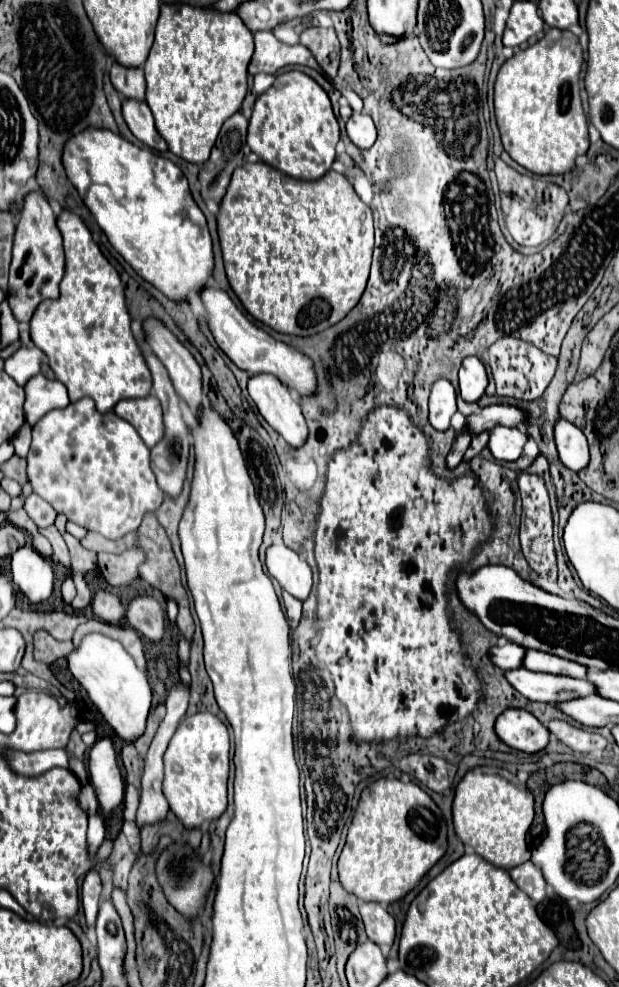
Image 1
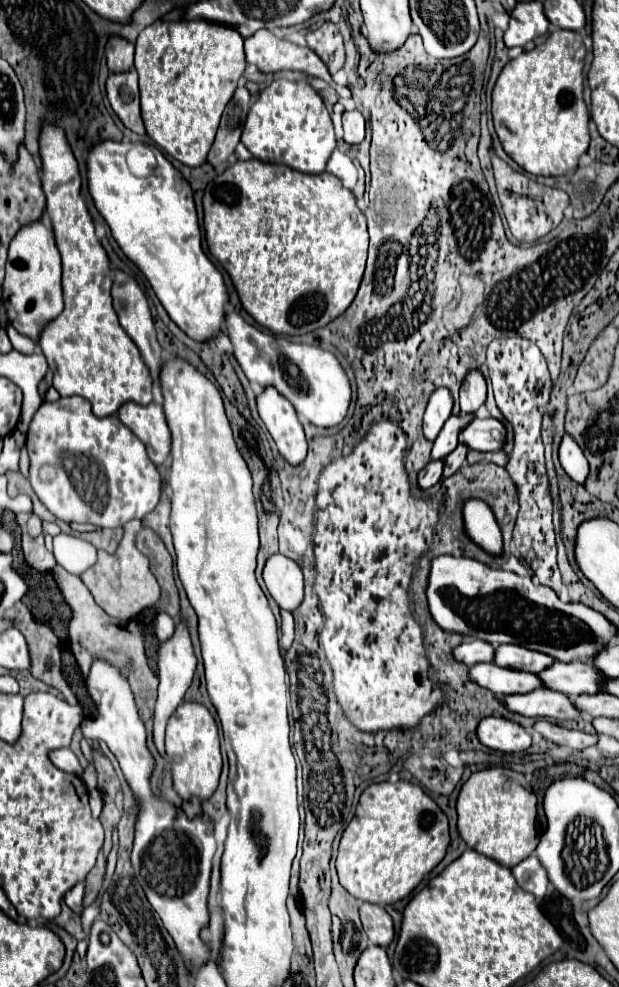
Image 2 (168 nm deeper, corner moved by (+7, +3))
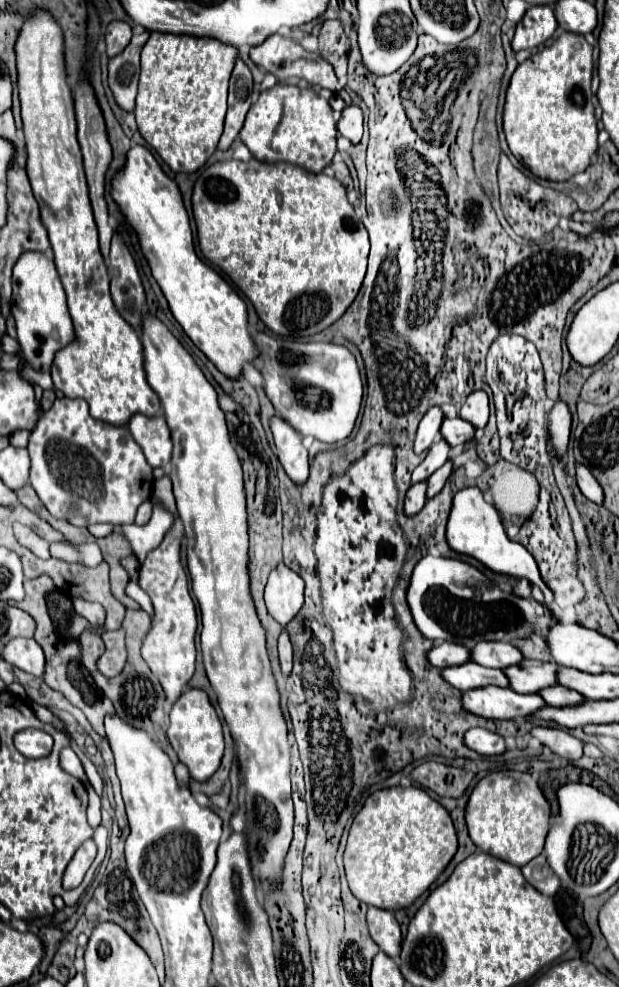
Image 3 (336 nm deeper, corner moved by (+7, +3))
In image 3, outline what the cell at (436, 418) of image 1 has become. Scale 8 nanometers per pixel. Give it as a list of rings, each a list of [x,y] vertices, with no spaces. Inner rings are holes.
[[[432,407],[432,409],[428,409],[428,413],[422,417],[422,421],[420,421],[420,425],[418,425],[416,443],[414,443],[414,451],[416,451],[416,453],[426,451],[426,449],[436,441],[436,437],[440,437],[438,425],[442,425],[442,421],[444,421],[442,407]]]

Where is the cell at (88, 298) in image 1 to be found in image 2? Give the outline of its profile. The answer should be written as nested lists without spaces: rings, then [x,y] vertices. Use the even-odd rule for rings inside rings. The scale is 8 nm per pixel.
[[[46,125],[40,127],[40,157],[42,157],[42,189],[46,195],[46,209],[52,221],[56,247],[62,255],[62,287],[64,287],[64,311],[58,319],[54,319],[40,337],[40,349],[48,359],[48,367],[54,373],[54,389],[62,397],[70,395],[82,395],[90,401],[92,413],[96,417],[110,417],[114,415],[126,401],[134,401],[138,405],[150,405],[152,403],[152,375],[146,367],[140,349],[134,345],[134,341],[128,337],[128,333],[120,327],[116,311],[112,307],[110,287],[112,287],[112,273],[108,265],[108,255],[100,241],[94,235],[94,223],[88,213],[88,207],[80,195],[82,177],[78,171],[78,161],[72,153],[72,147],[66,139],[66,133],[62,127]]]

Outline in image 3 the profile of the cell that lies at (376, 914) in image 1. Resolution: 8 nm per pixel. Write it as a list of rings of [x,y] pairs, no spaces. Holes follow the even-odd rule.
[[[368,907],[368,931],[374,943],[390,957],[400,955],[400,945],[402,945],[402,933],[398,927],[398,921],[390,911],[378,909],[378,907]]]

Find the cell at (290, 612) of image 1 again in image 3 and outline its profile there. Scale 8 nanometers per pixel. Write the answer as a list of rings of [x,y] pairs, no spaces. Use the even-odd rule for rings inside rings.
[[[282,629],[282,635],[278,639],[278,653],[280,653],[280,665],[282,665],[282,673],[288,675],[292,669],[292,643],[288,637],[288,631]]]

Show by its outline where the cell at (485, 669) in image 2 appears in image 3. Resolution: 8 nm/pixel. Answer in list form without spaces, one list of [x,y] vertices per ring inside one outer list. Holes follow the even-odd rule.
[[[468,661],[464,665],[456,667],[446,667],[442,669],[442,677],[456,689],[460,691],[472,691],[478,687],[488,687],[488,685],[498,685],[498,687],[508,687],[510,681],[504,671],[500,669],[488,669],[482,667],[474,661]]]

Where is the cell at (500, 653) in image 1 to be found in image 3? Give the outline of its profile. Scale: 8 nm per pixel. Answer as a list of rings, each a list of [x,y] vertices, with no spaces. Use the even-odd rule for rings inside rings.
[[[444,641],[436,645],[432,651],[428,651],[428,661],[440,669],[462,665],[464,661],[470,661],[470,647],[456,645],[452,641]]]

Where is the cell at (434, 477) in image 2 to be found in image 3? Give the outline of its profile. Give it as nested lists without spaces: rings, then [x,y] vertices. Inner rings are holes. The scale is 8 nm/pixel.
[[[418,481],[406,493],[406,501],[404,501],[406,515],[418,513],[424,507],[424,501],[426,501],[426,481]]]

